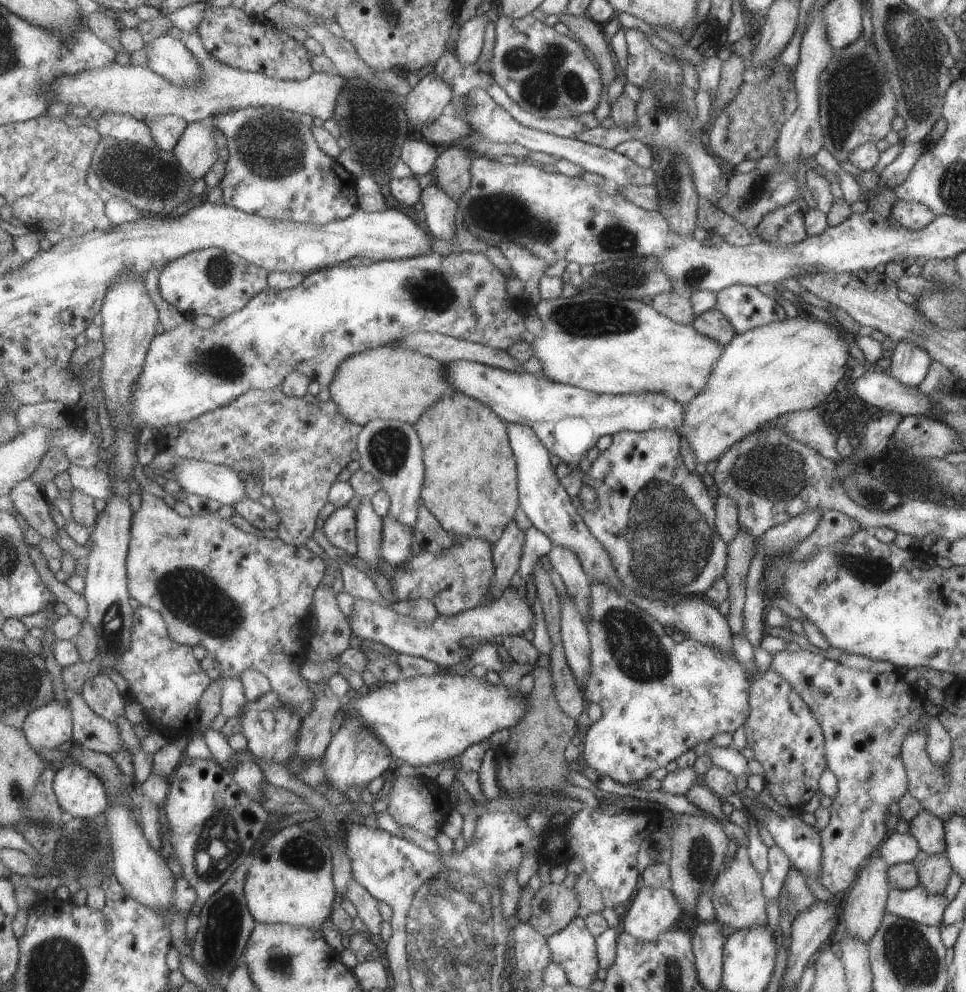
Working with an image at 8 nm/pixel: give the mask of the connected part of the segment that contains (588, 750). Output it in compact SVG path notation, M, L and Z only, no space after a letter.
M590 582L589 584L589 622L585 624L587 636L589 640L589 674L585 680L585 688L583 688L582 696L588 703L594 703L601 708L601 718L595 720L585 734L585 740L581 745L581 754L579 756L578 767L589 767L598 772L599 775L609 776L615 783L629 785L632 782L641 781L648 778L649 774L655 769L664 768L669 762L674 761L683 752L693 750L699 743L706 746L708 756L713 766L727 770L735 780L744 779L750 775L747 766L748 761L739 754L734 747L719 748L718 746L709 745L709 740L718 733L733 734L739 726L743 725L749 716L750 708L748 706L748 678L745 668L735 660L732 654L721 652L717 648L705 646L698 641L685 638L679 644L675 644L671 639L671 635L655 618L651 618L647 612L639 610L637 604L631 604L629 600L625 600L623 596L619 596L613 588L607 588L599 582Z

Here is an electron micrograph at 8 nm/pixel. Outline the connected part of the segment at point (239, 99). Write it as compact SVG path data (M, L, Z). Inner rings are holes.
M193 32L185 39L193 56L201 62L205 76L201 84L173 84L165 76L156 74L148 66L121 66L111 64L111 68L95 68L85 70L73 76L61 76L51 88L52 102L71 106L86 107L89 111L101 110L104 112L123 112L133 116L163 116L175 114L185 118L187 123L215 118L225 112L237 112L250 107L279 108L307 114L311 118L322 121L333 119L336 107L337 94L345 86L345 78L336 73L314 73L301 80L275 79L265 74L243 71L219 62L203 46L201 34Z

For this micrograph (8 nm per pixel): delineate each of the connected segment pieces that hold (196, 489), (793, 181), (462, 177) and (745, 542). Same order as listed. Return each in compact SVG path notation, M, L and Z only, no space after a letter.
M181 460L172 472L187 493L233 505L246 496L243 478L229 466L197 460Z
M773 152L759 158L751 172L733 174L728 178L727 188L727 194L723 198L719 198L717 202L713 202L713 206L723 210L725 214L731 216L735 222L745 226L750 232L759 225L763 216L769 214L771 210L775 210L779 206L785 206L791 200L802 198L795 174L789 174L777 162L777 156Z
M457 144L444 146L434 163L433 179L435 186L451 196L456 202L465 194L471 184L471 150L461 148Z
M739 528L731 542L727 544L727 564L725 568L725 582L727 582L729 601L729 614L726 616L727 625L732 634L743 636L743 616L741 610L745 598L745 578L752 558L753 538Z

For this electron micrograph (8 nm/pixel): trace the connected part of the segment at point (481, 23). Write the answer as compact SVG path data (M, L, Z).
M490 11L474 16L461 24L459 36L455 41L455 56L461 64L474 64L479 59L482 50L487 22L493 19L494 14Z

